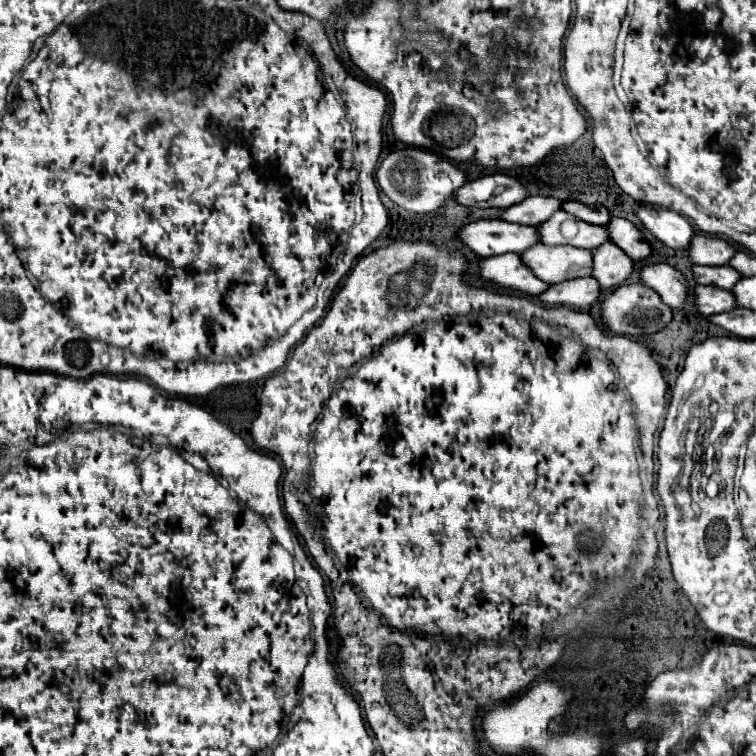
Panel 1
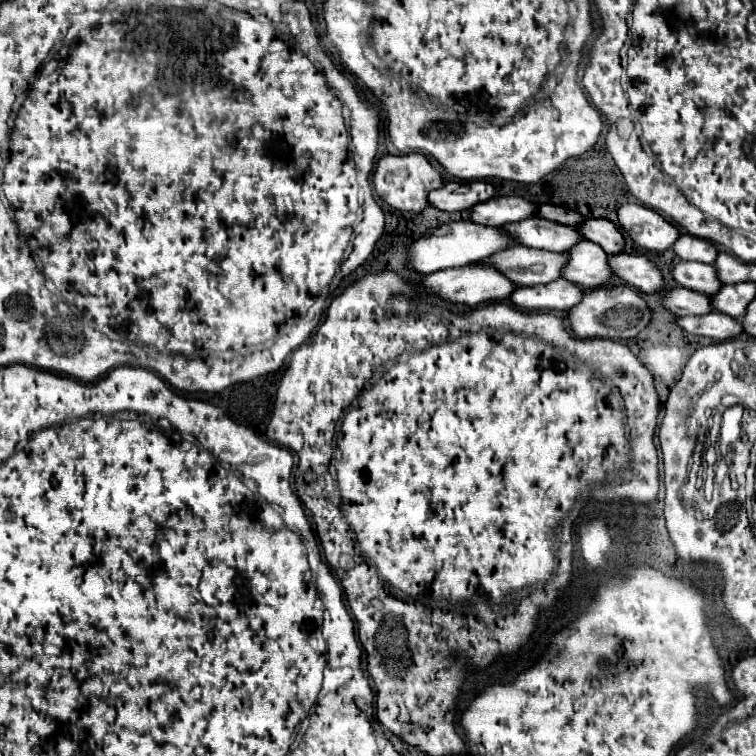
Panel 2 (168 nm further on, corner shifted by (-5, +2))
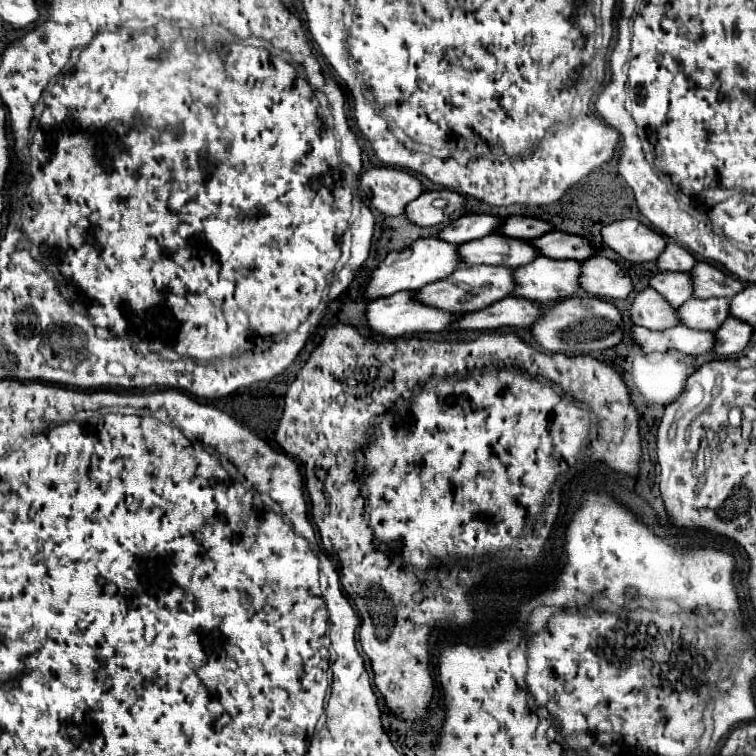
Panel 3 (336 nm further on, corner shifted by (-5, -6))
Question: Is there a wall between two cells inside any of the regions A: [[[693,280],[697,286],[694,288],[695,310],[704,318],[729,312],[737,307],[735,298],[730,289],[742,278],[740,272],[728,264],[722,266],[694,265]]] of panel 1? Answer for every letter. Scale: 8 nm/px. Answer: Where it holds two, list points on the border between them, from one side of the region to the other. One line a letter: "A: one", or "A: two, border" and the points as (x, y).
A: two, border (697, 285), (708, 284), (729, 290)

